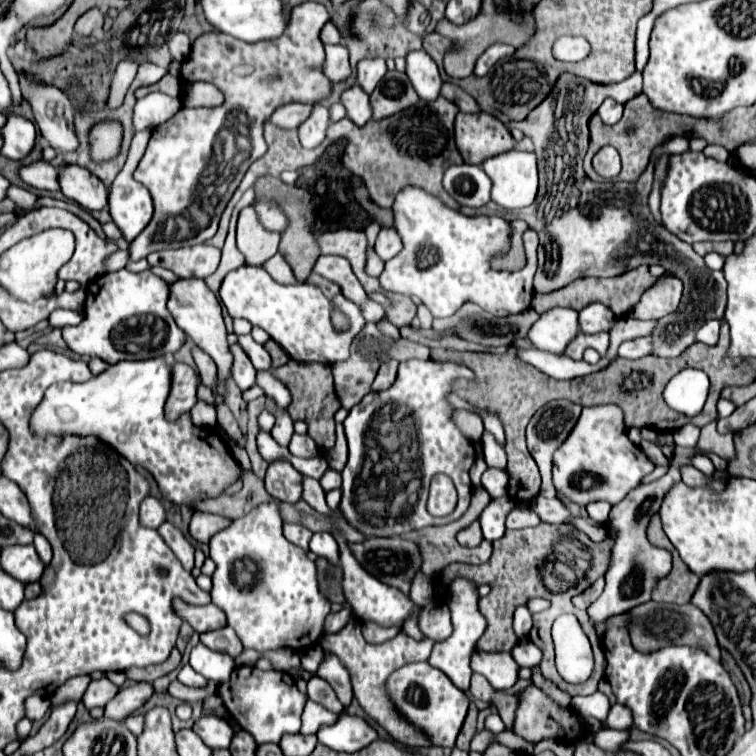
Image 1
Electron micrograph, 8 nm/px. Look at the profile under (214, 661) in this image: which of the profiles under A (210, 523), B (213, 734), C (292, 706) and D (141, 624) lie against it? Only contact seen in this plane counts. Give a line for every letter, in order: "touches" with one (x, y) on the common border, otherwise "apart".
A: apart
B: apart
C: touches (229, 676)
D: apart

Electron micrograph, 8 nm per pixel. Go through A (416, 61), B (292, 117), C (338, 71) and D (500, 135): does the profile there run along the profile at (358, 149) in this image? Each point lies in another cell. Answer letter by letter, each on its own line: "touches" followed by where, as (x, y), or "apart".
A: touches (429, 101)
B: apart
C: apart
D: touches (454, 138)

